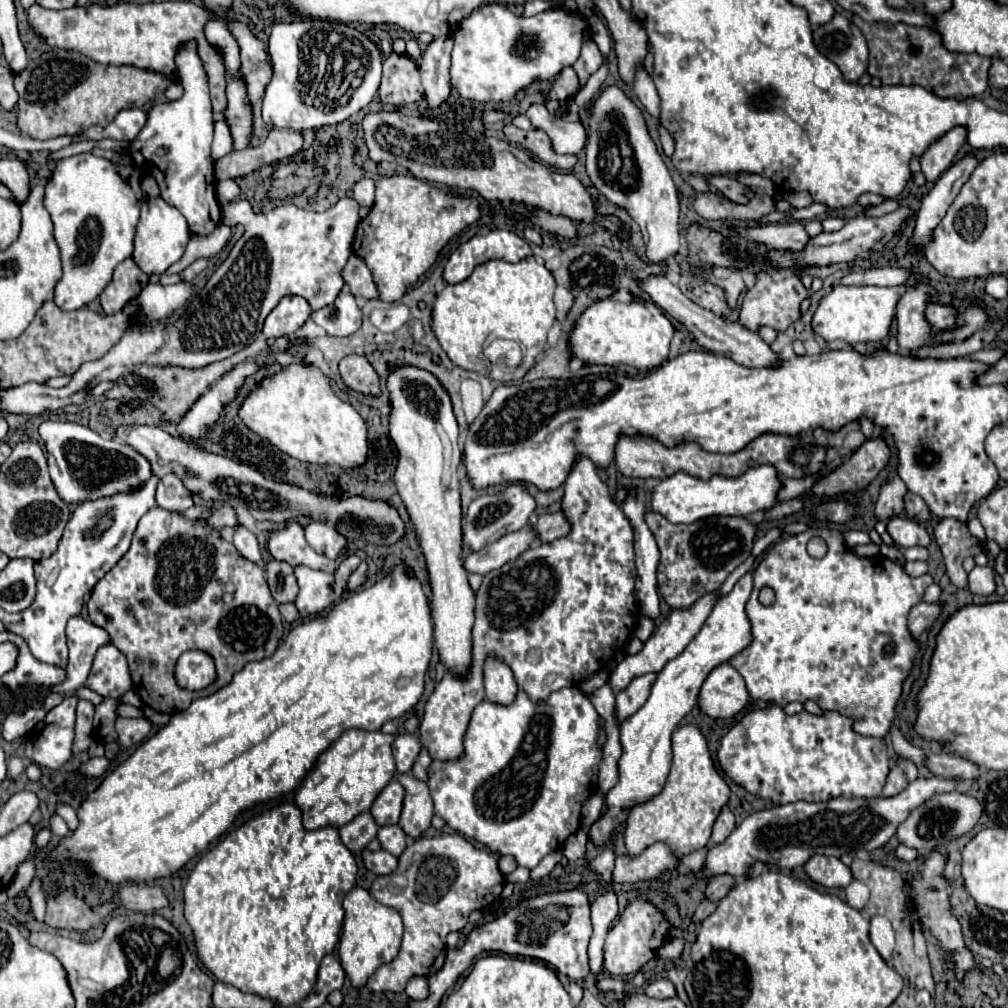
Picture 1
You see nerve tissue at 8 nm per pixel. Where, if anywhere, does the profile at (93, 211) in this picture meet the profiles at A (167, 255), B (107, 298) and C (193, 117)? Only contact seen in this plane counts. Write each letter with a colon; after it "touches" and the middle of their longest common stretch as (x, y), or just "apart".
A: touches (135, 227)
B: touches (112, 274)
C: touches (139, 166)

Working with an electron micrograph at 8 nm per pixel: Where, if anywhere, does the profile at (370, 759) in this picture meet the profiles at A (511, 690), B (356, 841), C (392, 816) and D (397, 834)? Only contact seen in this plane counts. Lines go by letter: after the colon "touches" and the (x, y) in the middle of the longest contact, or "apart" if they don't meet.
A: apart
B: touches (352, 819)
C: touches (379, 793)
D: apart

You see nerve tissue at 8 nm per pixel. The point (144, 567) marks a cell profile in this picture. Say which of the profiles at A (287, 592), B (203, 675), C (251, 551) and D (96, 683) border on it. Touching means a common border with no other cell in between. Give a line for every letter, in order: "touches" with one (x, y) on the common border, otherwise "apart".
A: touches (268, 585)
B: touches (176, 663)
C: touches (245, 557)
D: touches (126, 660)

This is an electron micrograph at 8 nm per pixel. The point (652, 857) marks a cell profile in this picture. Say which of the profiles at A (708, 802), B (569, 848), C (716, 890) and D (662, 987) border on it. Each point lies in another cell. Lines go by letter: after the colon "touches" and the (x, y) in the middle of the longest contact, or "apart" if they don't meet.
A: touches (651, 845)
B: apart
C: apart
D: apart

